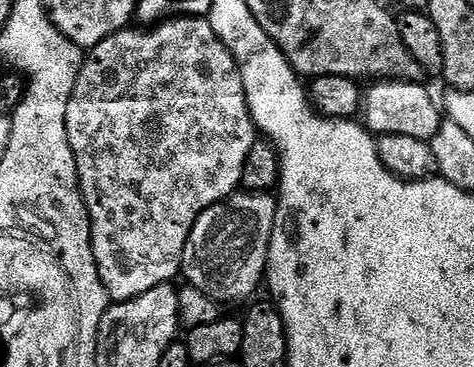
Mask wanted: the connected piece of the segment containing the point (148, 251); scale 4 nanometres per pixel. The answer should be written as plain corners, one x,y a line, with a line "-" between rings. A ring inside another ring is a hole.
194,16
165,20
146,30
131,26
105,38
105,42
90,49
79,71
77,86
69,98
69,110
65,110
65,126
69,146
77,162
79,188
83,192
83,201
87,204
87,213
91,219
91,245
93,258
97,262
97,274
101,274
101,282
115,302
137,298
157,286
172,283
176,279
174,276
180,275
185,246
197,218
201,218
201,214
214,204
222,204
227,197
235,195
241,185
241,170
245,170
245,158
249,158
249,150
257,139
257,129
251,120
239,64
223,45
221,38
217,38
210,19

